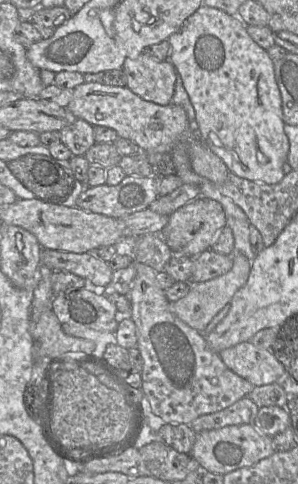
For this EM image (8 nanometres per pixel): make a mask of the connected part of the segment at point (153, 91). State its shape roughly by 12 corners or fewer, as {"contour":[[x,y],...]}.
{"contour":[[144,52],[127,58],[126,87],[142,99],[172,103],[177,71]]}

